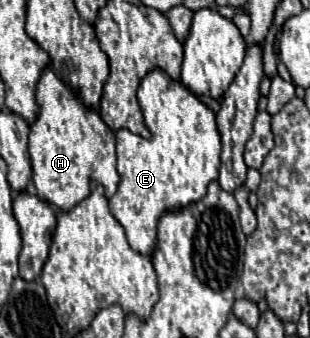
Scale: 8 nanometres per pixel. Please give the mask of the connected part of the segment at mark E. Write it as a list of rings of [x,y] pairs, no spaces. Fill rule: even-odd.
[[[155,69],[147,73],[137,91],[139,105],[151,139],[119,129],[117,135],[117,171],[121,175],[117,193],[109,199],[113,217],[123,225],[133,251],[153,255],[157,251],[157,223],[167,211],[177,211],[197,203],[207,193],[207,185],[219,177],[221,137],[215,113],[197,99],[179,81]]]

